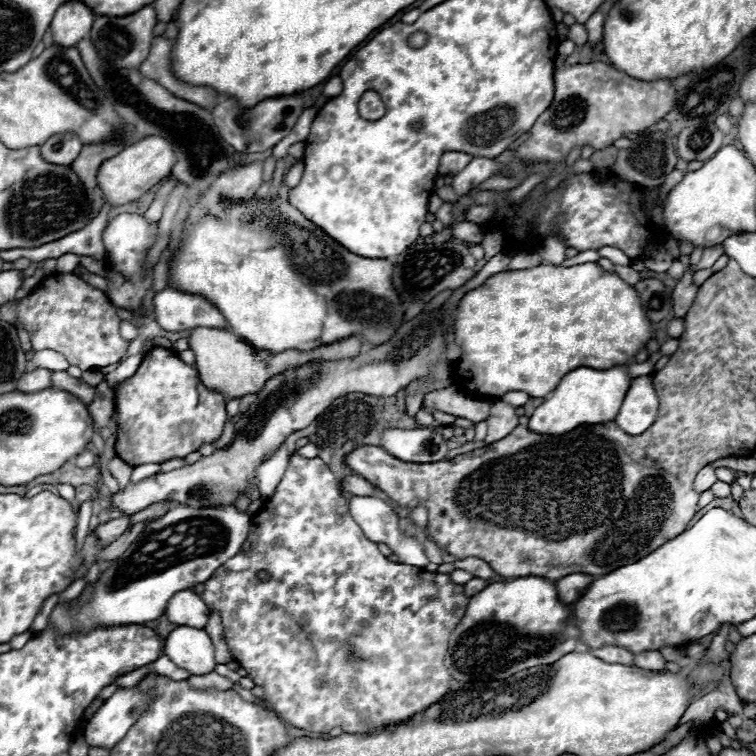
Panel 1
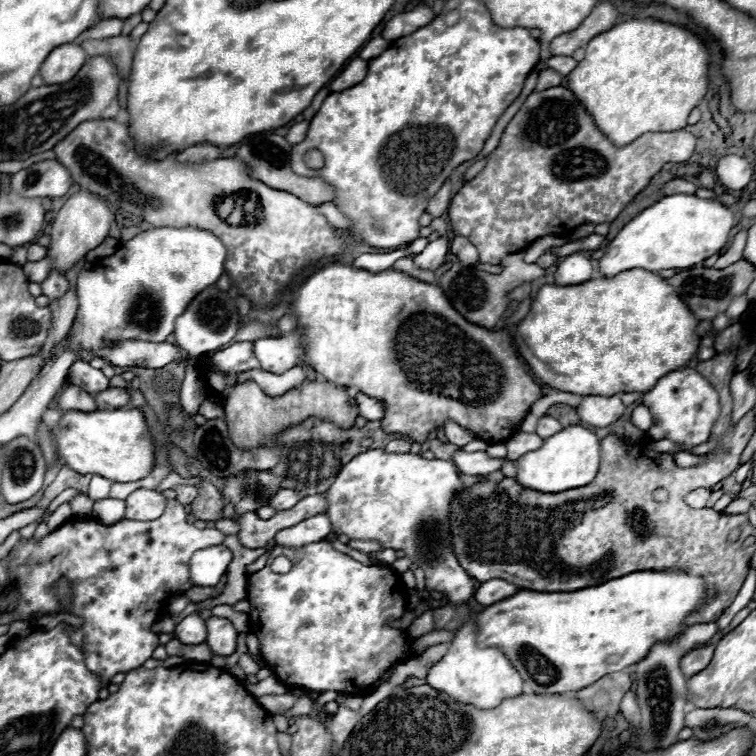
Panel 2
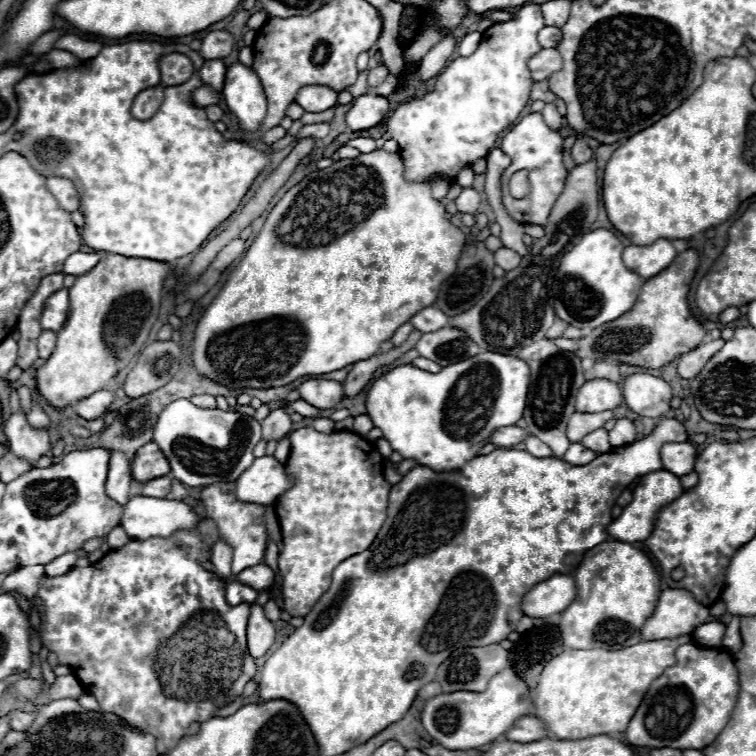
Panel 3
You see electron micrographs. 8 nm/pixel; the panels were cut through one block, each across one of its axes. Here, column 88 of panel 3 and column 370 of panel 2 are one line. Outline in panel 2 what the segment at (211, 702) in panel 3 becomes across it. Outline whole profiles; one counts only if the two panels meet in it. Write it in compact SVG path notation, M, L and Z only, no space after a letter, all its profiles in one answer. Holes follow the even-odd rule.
M326 540L312 542L300 548L274 546L266 566L248 576L248 602L250 602L250 632L260 642L264 664L288 690L314 690L314 692L344 692L348 696L366 696L386 684L394 670L412 660L416 640L406 630L388 628L388 620L400 620L408 606L408 590L392 566L366 566L344 552L334 550ZM276 556L298 560L290 572L274 574L270 564Z

